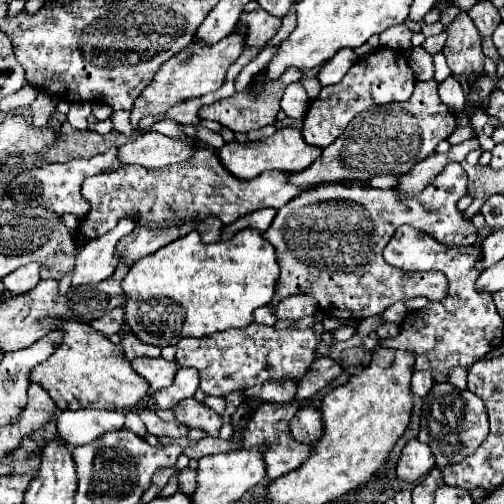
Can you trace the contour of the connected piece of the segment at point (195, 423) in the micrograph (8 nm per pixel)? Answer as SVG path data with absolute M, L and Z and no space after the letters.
M187 398L187 400L179 402L173 408L173 412L175 412L175 420L179 424L185 424L187 428L203 430L211 438L219 436L219 430L221 430L221 424L223 424L221 418L213 410L203 406L201 402L197 402L193 398Z

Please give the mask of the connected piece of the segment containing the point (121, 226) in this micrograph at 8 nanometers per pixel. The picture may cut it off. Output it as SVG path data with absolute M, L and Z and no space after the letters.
M125 216L123 220L119 220L119 224L113 230L89 240L77 254L73 284L75 286L93 284L101 282L103 278L109 278L119 264L119 254L117 254L119 240L131 234L137 224L139 224L137 216Z

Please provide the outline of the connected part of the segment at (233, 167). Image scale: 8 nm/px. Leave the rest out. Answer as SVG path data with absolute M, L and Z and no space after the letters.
M281 128L281 130L275 130L267 140L261 140L261 142L245 142L245 144L235 142L235 140L227 142L219 150L219 158L227 166L227 170L231 170L231 174L235 174L237 178L249 180L267 170L281 170L281 172L291 172L291 174L305 170L321 156L321 152L323 150L319 146L307 146L307 142L303 142L303 136L299 130Z

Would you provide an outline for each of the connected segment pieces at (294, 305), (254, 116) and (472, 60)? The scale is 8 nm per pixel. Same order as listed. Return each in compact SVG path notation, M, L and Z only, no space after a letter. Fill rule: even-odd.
M295 294L295 296L287 296L285 300L281 300L275 306L275 314L277 318L293 318L299 320L303 316L315 314L319 310L319 304L313 296L309 294Z
M289 68L289 70L287 70L287 82L285 82L283 78L267 80L261 90L255 88L253 82L251 82L245 90L235 92L235 94L229 98L229 102L213 102L213 104L209 104L209 106L203 106L203 108L199 110L199 118L215 120L215 122L219 122L219 124L231 128L233 132L245 132L245 134L251 132L251 130L261 128L261 126L273 124L273 122L275 122L275 116L277 116L277 112L279 112L279 102L281 102L283 90L287 88L287 84L291 84L291 82L295 82L295 80L299 80L299 78L301 78L299 70ZM259 92L261 92L261 94L259 94Z
M461 12L449 26L449 38L443 46L443 54L453 74L471 74L481 72L483 64L483 50L481 50L481 36L471 18Z

